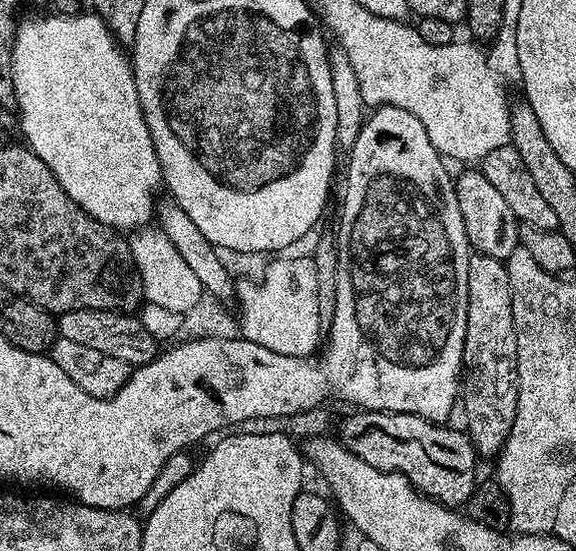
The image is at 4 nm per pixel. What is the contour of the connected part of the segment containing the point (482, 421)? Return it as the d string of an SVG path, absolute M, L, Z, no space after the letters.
M473 251L466 266L466 342L462 365L462 408L466 431L481 457L495 458L504 449L518 410L518 338L512 313L508 265Z

